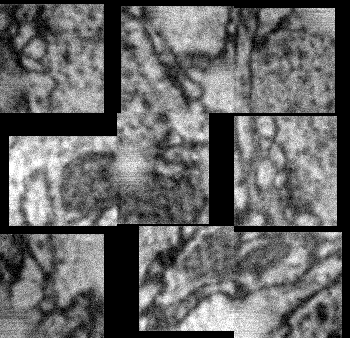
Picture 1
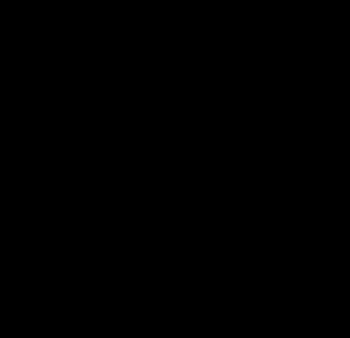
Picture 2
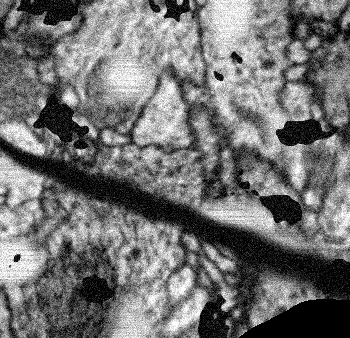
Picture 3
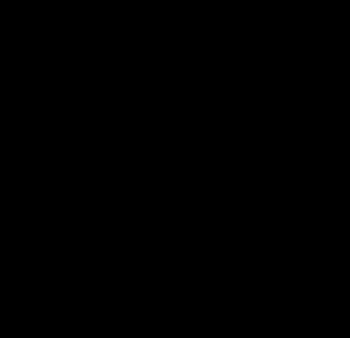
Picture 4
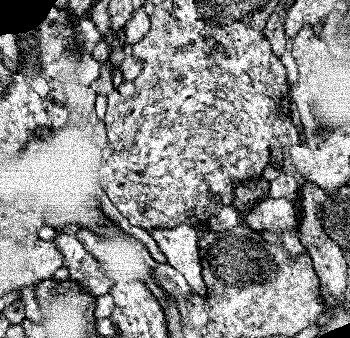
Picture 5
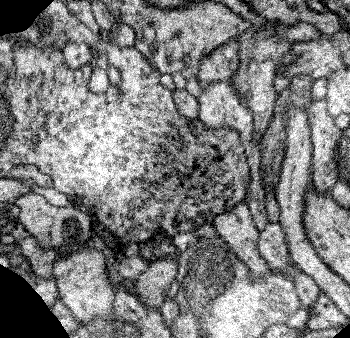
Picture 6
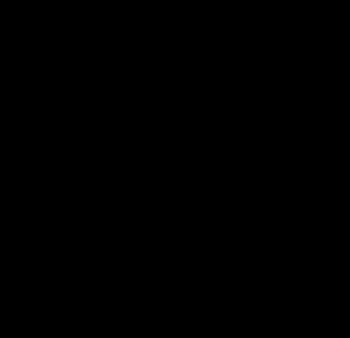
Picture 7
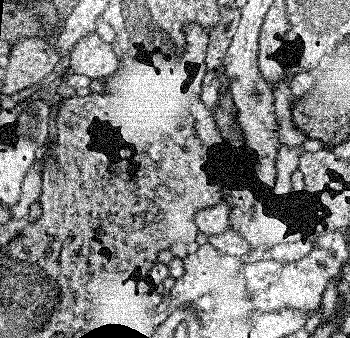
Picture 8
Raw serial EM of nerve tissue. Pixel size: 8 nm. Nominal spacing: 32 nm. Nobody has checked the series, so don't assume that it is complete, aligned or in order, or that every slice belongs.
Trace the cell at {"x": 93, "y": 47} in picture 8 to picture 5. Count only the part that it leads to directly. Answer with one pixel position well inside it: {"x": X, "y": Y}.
{"x": 276, "y": 214}

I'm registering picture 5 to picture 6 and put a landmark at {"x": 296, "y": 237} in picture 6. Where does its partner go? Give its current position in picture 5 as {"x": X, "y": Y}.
{"x": 157, "y": 292}

